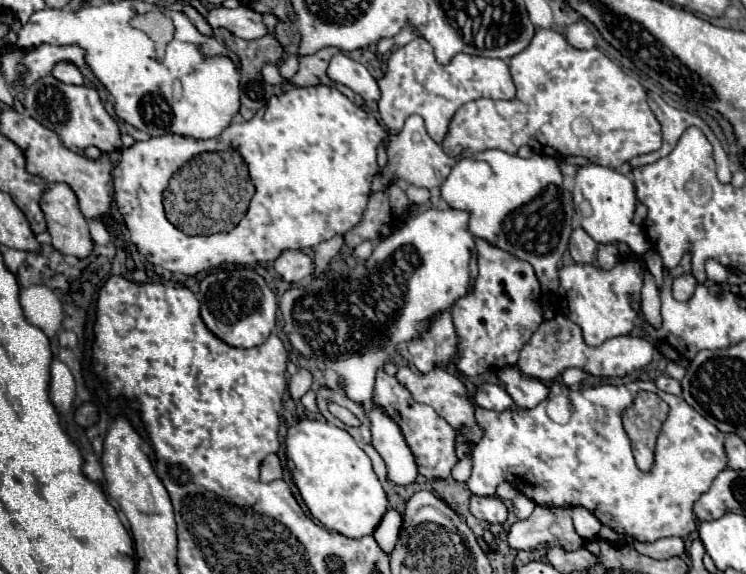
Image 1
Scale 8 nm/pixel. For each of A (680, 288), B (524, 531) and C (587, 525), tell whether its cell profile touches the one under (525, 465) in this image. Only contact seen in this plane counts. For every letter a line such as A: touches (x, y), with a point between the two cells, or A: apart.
A: apart
B: touches (554, 506)
C: touches (592, 513)

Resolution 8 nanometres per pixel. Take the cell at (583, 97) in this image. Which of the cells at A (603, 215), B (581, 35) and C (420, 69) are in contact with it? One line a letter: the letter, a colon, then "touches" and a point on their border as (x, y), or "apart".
A: touches (603, 165)
B: touches (575, 46)
C: touches (484, 97)

